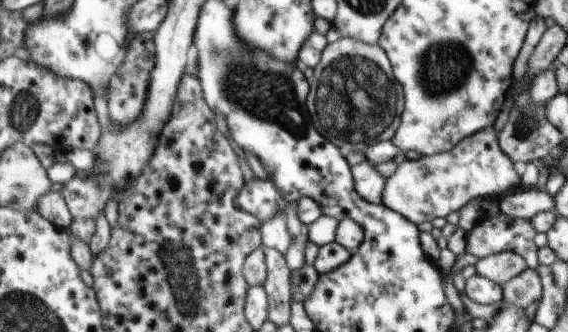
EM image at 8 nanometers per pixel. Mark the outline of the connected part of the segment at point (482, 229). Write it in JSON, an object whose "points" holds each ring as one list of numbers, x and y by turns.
{"points":[[501,212,493,218,482,218,466,234,466,254,481,259,506,251,515,252,525,260,529,269,537,269,538,248,534,238,537,232,530,220,511,219]]}

